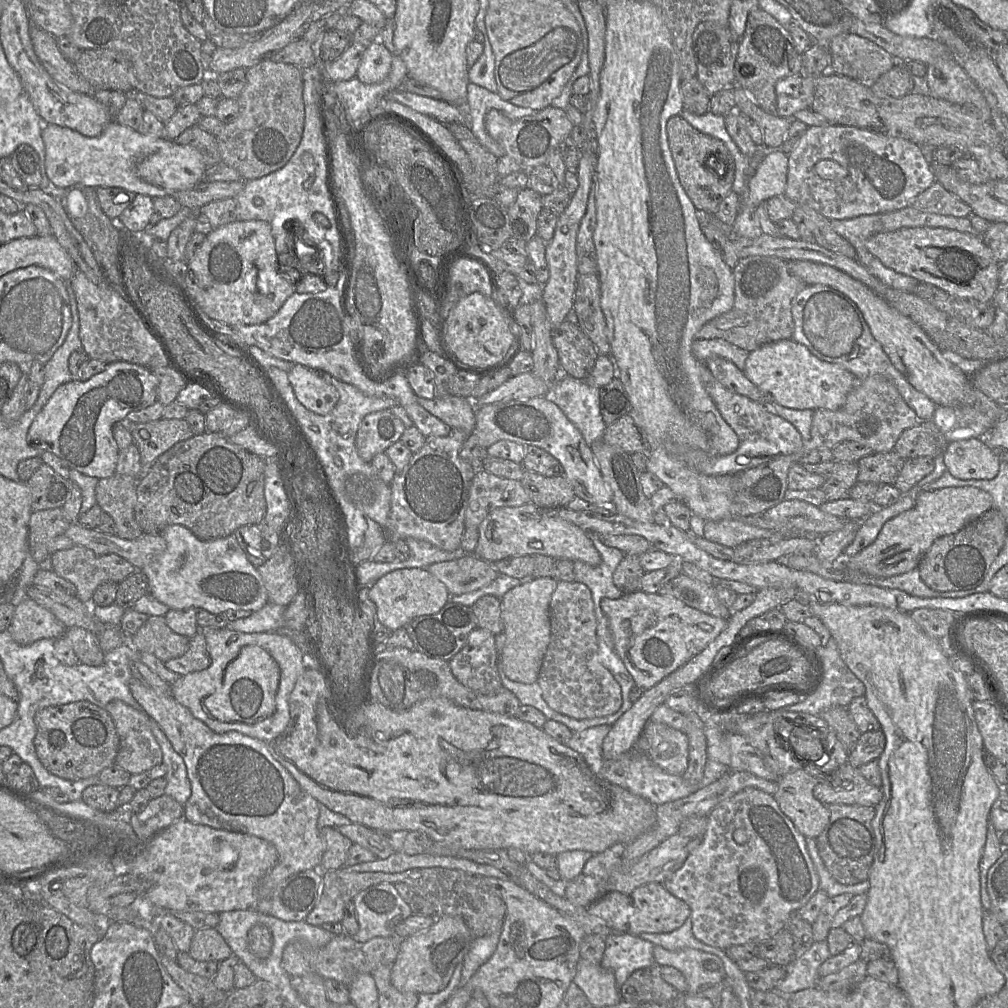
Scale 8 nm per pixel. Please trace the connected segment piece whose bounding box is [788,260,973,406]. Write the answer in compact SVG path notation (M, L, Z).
M793 260L788 261L788 270L806 285L829 286L850 299L861 311L873 337L882 345L895 368L916 390L926 394L937 406L957 406L969 402L969 390L973 387L968 375L946 360L937 345L917 324L895 310L870 288L826 264Z

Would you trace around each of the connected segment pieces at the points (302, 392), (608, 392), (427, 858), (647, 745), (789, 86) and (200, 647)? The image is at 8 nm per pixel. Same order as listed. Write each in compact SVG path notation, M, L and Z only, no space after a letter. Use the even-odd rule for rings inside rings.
M295 364L288 372L288 379L300 403L317 414L332 411L339 399L336 388L312 368Z
M618 376L599 389L600 411L607 426L632 410L631 402Z
M394 852L386 859L377 859L375 861L363 862L352 866L343 866L343 867L349 867L349 870L354 872L383 872L383 873L399 873L413 868L441 867L441 868L461 870L468 874L495 877L502 879L504 881L511 881L509 875L493 866L486 864L479 864L465 858L456 858L451 856L433 856L430 854L408 855L403 852Z
M649 720L634 748L667 774L682 776L688 767L688 745L686 733Z
M801 74L778 80L775 86L776 115L794 119L793 116L797 111L811 109L815 92L814 78Z
M199 630L189 638L186 652L178 658L164 662L164 665L180 676L206 669L210 665L210 657L203 633Z

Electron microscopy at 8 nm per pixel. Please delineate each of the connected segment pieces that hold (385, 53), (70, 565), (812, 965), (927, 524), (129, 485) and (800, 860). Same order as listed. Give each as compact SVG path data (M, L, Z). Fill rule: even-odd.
M379 39L374 40L362 55L356 77L365 84L383 81L390 73L393 56Z
M74 545L70 549L56 551L50 557L51 570L59 577L73 583L77 590L77 597L87 604L92 603L92 596L101 584L106 582L120 583L136 571L135 566L116 554L99 555L81 545Z
M827 941L814 942L810 948L799 952L788 966L787 973L777 984L777 989L792 995L815 987L820 979L818 969L831 956Z
M948 487L921 491L915 505L887 521L876 540L848 559L850 569L876 577L891 577L918 567L933 542L942 536L957 533L967 524L993 508L992 496L976 487Z
M115 473L109 478L99 479L95 489L96 503L104 513L110 515L115 523L115 534L123 539L135 540L144 535L134 516L134 507L137 500L137 483L140 478Z
M747 787L732 797L721 801L711 810L707 816L707 828L702 843L690 853L682 867L663 882L663 886L669 893L689 906L692 932L695 938L709 946L726 951L736 945L760 944L783 930L791 914L797 913L819 889L819 876L807 851L806 837L795 828L792 821L781 811L775 798L760 789ZM738 828L744 829L747 834L747 841L743 845L737 844L733 839L733 832Z

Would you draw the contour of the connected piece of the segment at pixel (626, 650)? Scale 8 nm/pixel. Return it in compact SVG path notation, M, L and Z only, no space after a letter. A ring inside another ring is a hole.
M641 590L631 594L623 594L619 599L604 598L601 609L607 616L614 648L633 677L635 685L641 690L648 690L659 683L670 673L700 653L726 628L727 619L705 614L686 605L671 595L645 593Z

